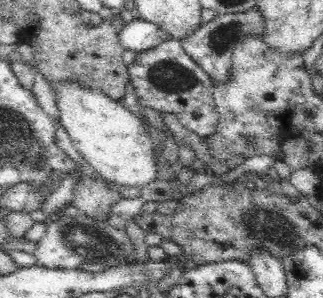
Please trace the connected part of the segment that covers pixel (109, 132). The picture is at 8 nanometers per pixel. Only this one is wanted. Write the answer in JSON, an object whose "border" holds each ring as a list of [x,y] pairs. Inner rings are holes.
{"border":[[[77,82],[54,85],[61,123],[83,159],[103,177],[107,185],[142,189],[157,181],[154,144],[138,117],[124,103],[110,99],[99,90]]]}

